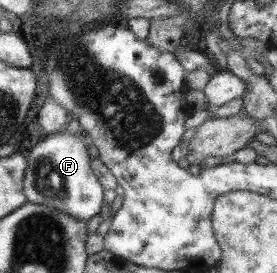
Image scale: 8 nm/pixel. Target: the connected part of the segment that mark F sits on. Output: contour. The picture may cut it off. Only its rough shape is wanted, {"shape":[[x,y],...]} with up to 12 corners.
{"shape":[[84,135],[43,136],[28,152],[27,202],[87,221],[103,188]]}

